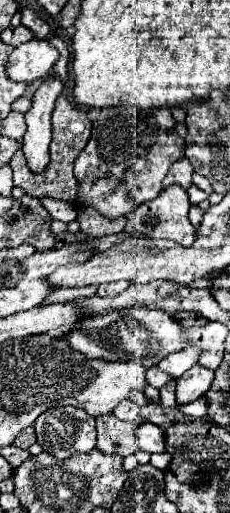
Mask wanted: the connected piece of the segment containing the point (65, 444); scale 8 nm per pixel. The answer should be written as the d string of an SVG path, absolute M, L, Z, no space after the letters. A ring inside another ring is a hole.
M57 407L39 415L35 421L37 443L57 457L65 459L79 451L95 449L95 419L79 407Z

